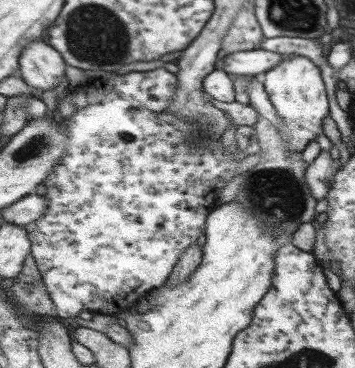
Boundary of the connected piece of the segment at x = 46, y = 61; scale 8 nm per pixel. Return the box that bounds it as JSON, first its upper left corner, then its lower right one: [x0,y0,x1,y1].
[21,41,68,90]

